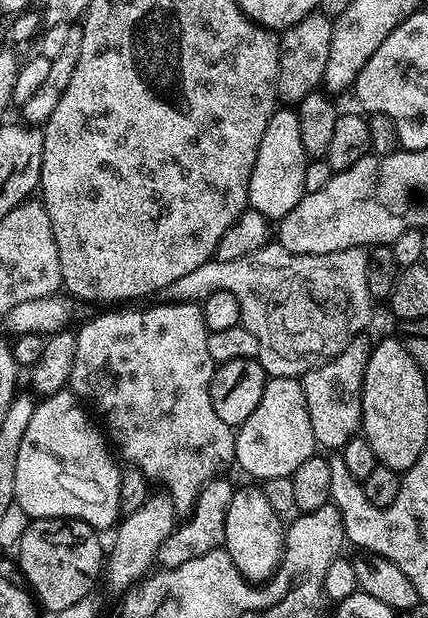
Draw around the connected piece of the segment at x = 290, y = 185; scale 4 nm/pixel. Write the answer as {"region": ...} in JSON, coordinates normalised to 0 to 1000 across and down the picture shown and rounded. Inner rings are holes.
{"region":[[[675,172],[650,173],[614,210],[614,230],[605,230],[605,249],[582,290],[582,335],[605,340],[631,359],[652,359],[673,343],[689,340],[715,307],[708,301],[708,275],[717,254],[708,243],[708,222],[699,212],[699,191]]]}

